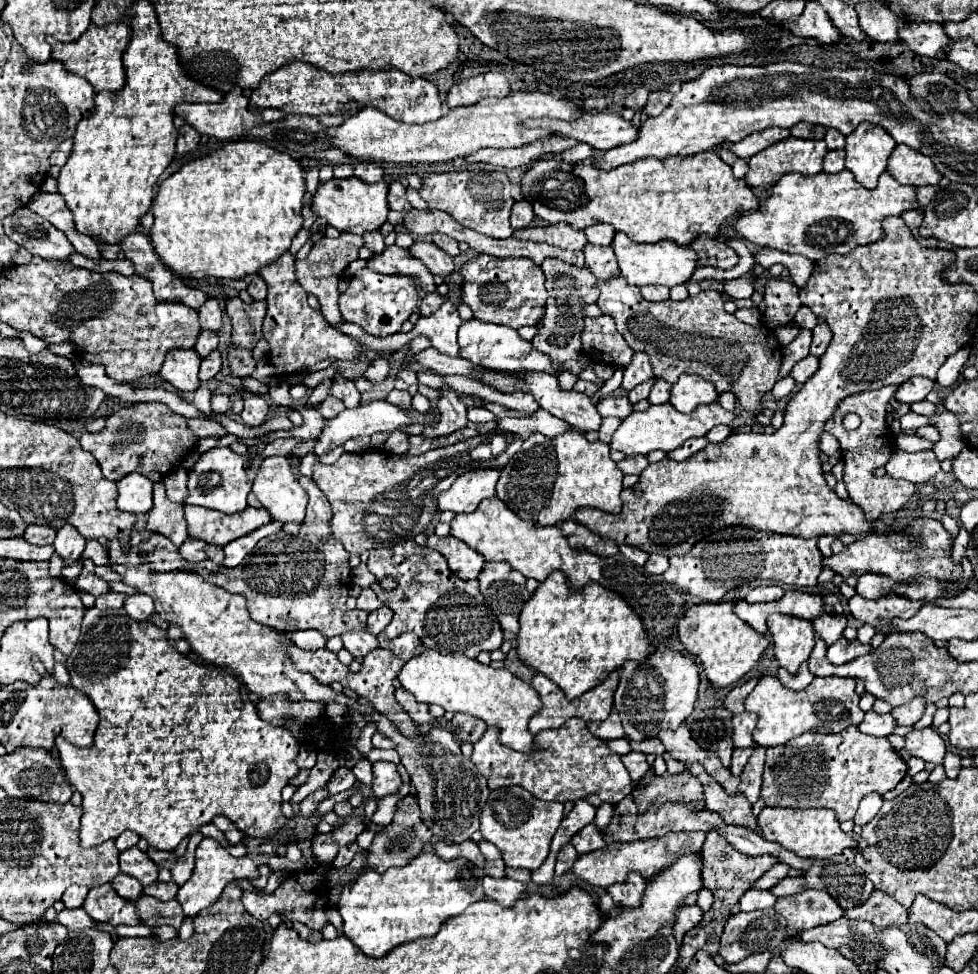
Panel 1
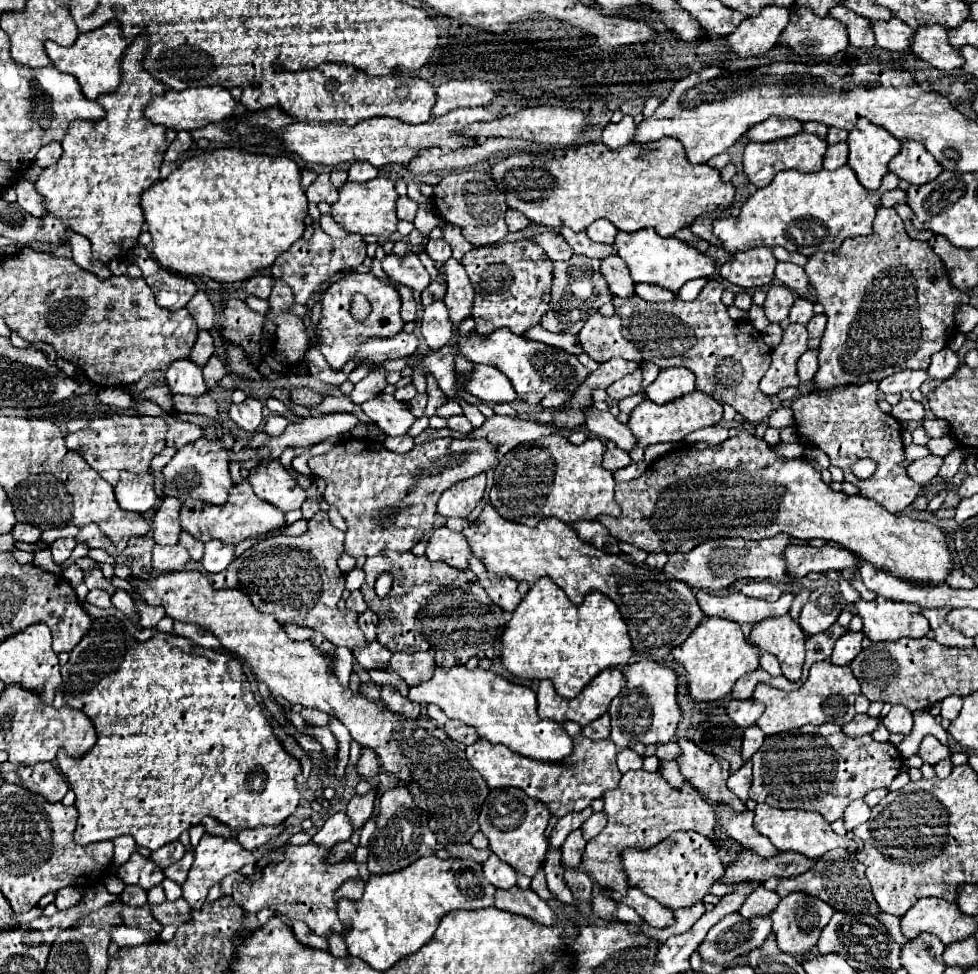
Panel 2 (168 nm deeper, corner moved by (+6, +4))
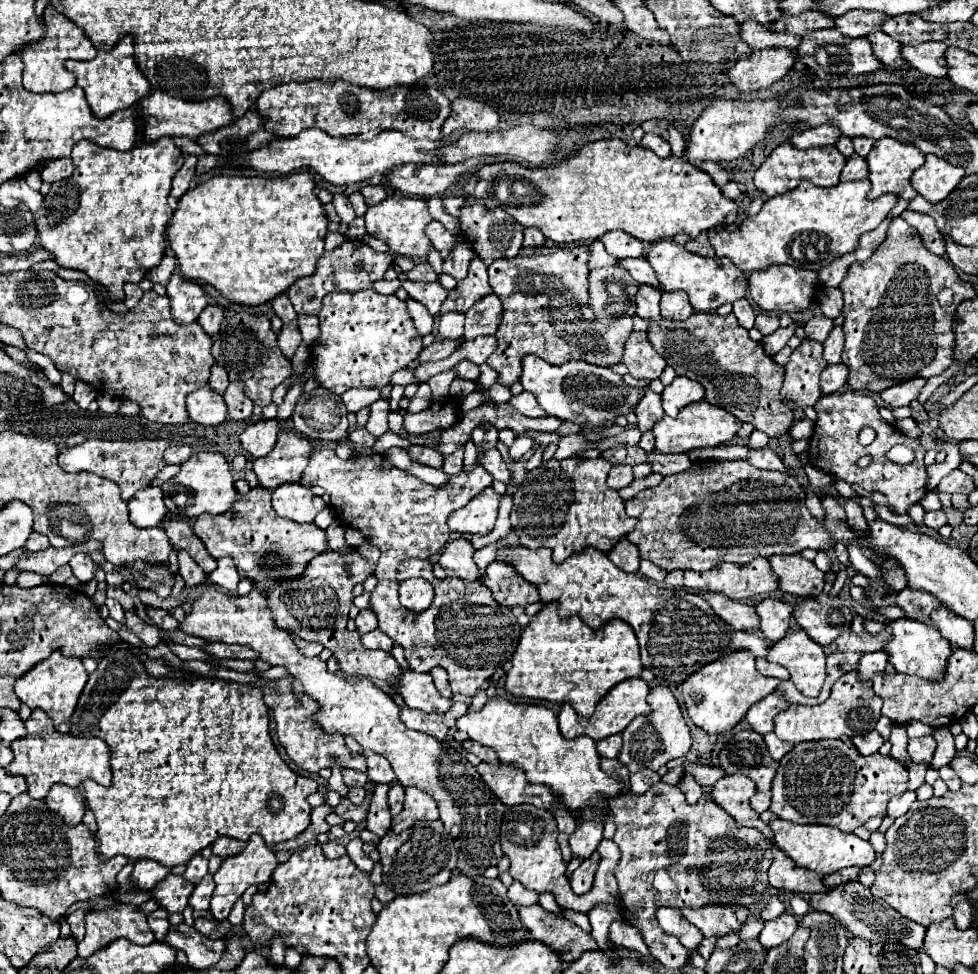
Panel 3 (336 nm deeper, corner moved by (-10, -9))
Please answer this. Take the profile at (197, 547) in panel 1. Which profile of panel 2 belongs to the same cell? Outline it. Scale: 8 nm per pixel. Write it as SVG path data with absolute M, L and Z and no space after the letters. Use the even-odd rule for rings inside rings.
M178 543L174 547L154 547L154 555L152 555L152 565L156 571L182 571L186 567L186 563L190 561L188 551L184 551L184 547Z

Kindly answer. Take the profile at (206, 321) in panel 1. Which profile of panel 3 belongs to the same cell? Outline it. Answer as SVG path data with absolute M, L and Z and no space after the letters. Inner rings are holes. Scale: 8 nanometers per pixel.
M210 304L210 306L206 306L206 308L202 310L202 314L198 316L200 326L202 326L202 328L204 328L204 332L206 332L206 334L210 334L210 336L218 334L222 320L224 320L222 310L220 310L218 306L212 306L212 304Z

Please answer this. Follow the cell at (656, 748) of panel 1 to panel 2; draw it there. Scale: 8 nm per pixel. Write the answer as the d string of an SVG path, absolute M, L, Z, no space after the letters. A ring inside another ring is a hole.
M676 741L656 743L656 757L660 761L672 761L672 759L676 759L676 755L680 755L680 747Z

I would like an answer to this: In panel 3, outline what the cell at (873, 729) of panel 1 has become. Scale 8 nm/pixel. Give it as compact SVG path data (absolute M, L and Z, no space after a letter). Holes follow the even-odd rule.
M870 730L870 732L864 734L864 736L854 736L852 742L854 742L854 746L856 746L864 756L868 756L868 754L876 754L876 752L878 752L878 748L880 748L882 742L884 742L884 738L882 738L876 730Z

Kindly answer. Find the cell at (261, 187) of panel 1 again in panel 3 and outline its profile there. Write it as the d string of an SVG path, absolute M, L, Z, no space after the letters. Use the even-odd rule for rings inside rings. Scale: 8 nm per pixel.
M294 172L286 178L246 178L214 176L194 190L188 190L168 226L170 248L174 250L180 270L190 280L212 284L226 300L244 306L260 306L286 292L296 280L312 276L316 262L324 252L328 218L322 202L314 192L314 178L308 172Z

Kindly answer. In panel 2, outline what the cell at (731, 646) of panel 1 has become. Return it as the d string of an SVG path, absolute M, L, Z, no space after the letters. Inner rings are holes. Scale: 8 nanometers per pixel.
M704 617L692 635L672 649L672 657L684 665L688 673L688 691L694 701L718 701L732 691L738 677L758 669L760 651L756 645L746 641L736 621Z

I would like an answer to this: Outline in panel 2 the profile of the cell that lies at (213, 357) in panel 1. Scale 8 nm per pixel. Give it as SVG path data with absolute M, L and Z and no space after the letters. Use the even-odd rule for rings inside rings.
M212 355L210 361L202 367L202 371L204 371L204 381L206 381L206 385L210 389L226 375L226 367L224 367L224 363L222 363L222 359L218 355Z

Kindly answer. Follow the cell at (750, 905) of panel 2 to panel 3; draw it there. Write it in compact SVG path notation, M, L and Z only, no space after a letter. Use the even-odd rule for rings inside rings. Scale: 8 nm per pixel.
M786 912L786 914L782 914L782 916L778 916L778 918L770 920L770 922L766 922L764 930L758 936L758 940L760 940L760 944L764 944L764 948L776 948L782 942L786 942L794 934L796 928L798 928L796 916L792 916L792 914Z

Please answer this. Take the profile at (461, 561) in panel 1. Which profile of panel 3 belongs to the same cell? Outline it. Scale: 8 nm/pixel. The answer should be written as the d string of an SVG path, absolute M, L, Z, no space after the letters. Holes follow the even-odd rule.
M452 540L444 546L438 564L446 570L448 576L464 578L464 580L476 580L478 578L478 566L472 560L474 556L474 546L464 540Z

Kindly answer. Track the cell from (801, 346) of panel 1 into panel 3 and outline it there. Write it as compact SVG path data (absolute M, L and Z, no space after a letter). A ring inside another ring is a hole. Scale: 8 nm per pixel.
M804 340L800 348L790 354L784 374L782 396L794 400L798 406L814 406L822 396L820 392L820 372L828 366L822 358L822 344L814 340Z

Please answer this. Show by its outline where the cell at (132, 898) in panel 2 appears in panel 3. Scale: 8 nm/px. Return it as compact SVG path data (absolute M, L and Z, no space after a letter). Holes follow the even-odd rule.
M158 908L156 912L148 914L148 924L156 936L158 942L164 940L164 936L168 934L168 928L170 928L170 922L168 922L168 912L164 912L164 908Z

